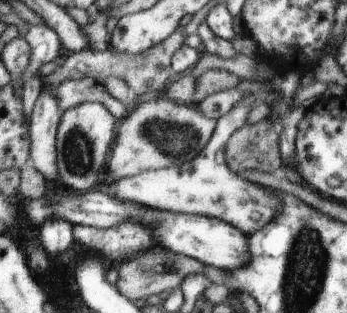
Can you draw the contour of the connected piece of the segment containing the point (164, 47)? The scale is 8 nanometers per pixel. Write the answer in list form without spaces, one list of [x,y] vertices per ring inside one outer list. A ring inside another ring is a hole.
[[[176,30],[172,35],[168,36],[166,41],[159,43],[158,46],[152,46],[150,50],[142,51],[139,54],[123,54],[109,48],[108,50],[90,50],[78,51],[72,53],[64,64],[56,71],[46,77],[41,77],[40,89],[48,87],[50,91],[56,91],[58,85],[64,81],[80,81],[84,77],[91,77],[101,84],[104,83],[107,77],[119,77],[128,84],[128,87],[133,96],[140,96],[150,91],[158,91],[162,89],[167,81],[173,78],[171,68],[171,59],[173,53],[183,45],[184,35],[180,30]]]

